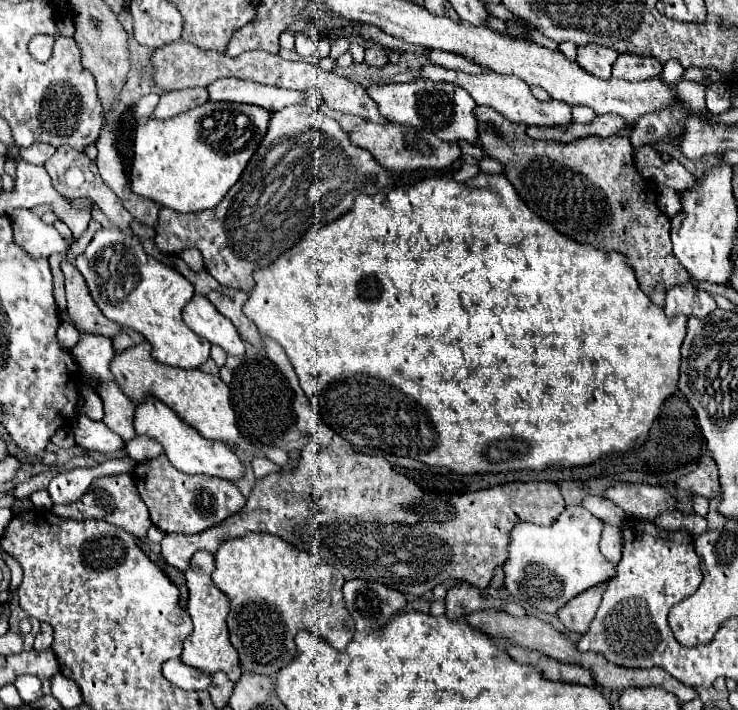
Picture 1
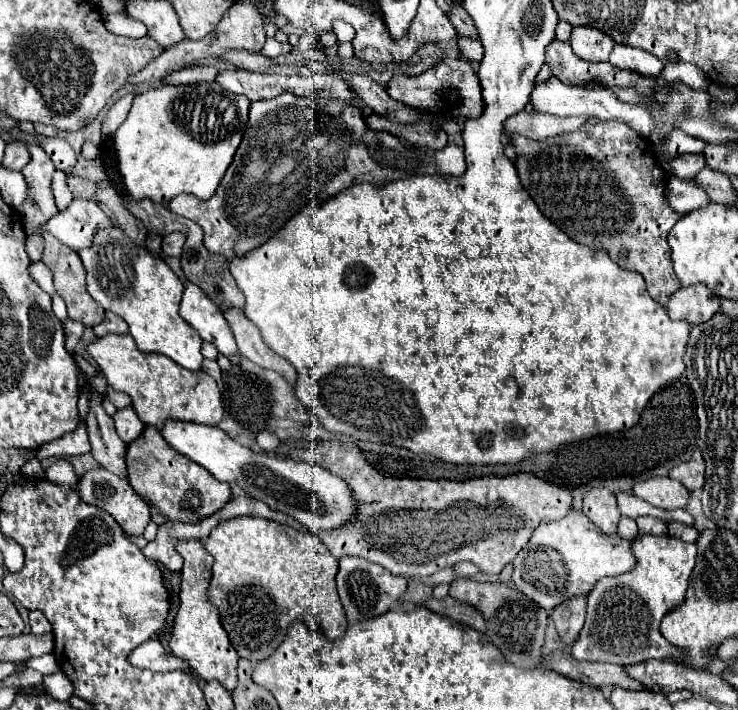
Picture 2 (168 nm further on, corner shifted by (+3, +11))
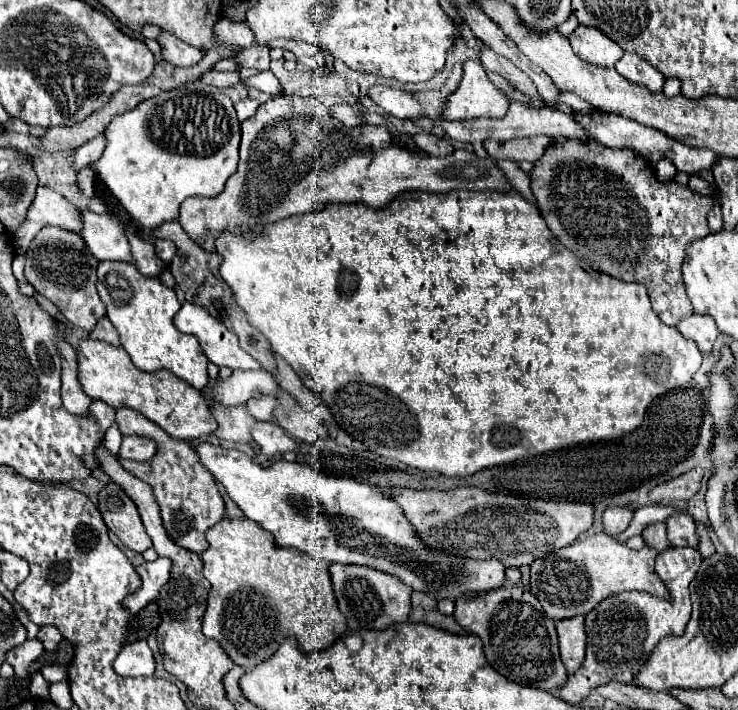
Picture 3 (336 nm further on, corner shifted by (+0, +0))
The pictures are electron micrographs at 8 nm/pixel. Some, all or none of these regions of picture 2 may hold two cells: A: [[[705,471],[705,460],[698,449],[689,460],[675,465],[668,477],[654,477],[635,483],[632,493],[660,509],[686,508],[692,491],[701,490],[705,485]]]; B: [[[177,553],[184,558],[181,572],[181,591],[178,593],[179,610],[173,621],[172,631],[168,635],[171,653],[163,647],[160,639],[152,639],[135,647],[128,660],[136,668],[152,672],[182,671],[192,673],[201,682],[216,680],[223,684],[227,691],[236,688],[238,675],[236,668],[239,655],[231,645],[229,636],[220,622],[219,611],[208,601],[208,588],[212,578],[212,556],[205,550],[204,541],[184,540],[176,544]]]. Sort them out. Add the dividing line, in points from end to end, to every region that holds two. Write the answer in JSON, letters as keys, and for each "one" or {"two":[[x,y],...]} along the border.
{"A":{"two":[[668,477],[677,479],[691,491]]},"B":{"two":[[171,654],[183,658],[190,666],[192,672]]}}

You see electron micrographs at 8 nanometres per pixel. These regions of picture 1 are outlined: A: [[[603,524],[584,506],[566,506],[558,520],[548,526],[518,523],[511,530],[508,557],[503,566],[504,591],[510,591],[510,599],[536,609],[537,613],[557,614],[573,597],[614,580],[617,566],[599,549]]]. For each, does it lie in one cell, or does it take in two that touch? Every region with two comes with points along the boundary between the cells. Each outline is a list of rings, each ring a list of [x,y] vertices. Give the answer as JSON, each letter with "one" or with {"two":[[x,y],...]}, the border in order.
{"A":"one"}

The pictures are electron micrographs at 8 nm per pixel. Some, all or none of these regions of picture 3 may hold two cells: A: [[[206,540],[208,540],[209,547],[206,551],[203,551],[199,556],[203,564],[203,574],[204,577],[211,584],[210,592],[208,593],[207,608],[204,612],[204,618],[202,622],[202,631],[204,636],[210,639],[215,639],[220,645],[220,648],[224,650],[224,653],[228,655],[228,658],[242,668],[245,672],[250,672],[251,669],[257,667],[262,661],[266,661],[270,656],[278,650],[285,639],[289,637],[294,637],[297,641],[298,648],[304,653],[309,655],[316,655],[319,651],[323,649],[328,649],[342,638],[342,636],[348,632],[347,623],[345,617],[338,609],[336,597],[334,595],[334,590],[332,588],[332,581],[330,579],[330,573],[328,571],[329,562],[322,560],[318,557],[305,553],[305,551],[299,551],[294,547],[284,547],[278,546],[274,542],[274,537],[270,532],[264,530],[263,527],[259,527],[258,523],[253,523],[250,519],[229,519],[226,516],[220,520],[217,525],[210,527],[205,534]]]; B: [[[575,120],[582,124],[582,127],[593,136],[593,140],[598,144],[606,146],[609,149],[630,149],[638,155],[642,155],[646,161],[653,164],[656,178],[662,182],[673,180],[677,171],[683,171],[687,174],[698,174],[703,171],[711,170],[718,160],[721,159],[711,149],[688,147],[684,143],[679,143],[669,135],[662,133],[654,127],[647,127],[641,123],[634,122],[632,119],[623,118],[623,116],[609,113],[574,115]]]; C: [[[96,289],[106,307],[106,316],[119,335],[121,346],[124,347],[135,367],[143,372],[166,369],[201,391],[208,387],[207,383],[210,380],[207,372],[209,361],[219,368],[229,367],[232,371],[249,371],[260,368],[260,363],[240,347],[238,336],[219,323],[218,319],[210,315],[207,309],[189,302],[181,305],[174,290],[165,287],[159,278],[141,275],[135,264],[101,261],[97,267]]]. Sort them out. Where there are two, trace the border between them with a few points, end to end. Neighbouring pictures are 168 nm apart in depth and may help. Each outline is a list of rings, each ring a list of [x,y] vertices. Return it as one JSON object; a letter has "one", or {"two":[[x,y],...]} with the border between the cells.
{"A":"one","B":{"two":[[654,165],[662,158],[666,158],[677,170]]},"C":{"two":[[181,305],[173,316],[174,325],[183,332],[192,334],[209,360]]}}

